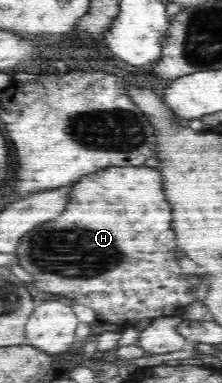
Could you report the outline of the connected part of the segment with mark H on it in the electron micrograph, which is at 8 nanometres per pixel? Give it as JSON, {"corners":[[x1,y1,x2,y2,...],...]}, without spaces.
{"corners":[[144,165,124,167,124,169,112,166,82,176,80,177,80,181,73,183,74,187,70,187,72,189,70,191,70,201,68,201,64,213,61,213,60,217,56,219,40,224,37,228,32,229,31,232,26,233,25,236,20,238,20,245,16,249,17,260,20,267,23,267,32,275,34,289,46,291,46,293,54,293,54,295,62,295,68,301,71,300,82,305,87,305,98,313,99,319,102,322,116,324,125,328,141,319,150,318,153,321,157,317,180,315,186,305,194,303,196,298,192,296,191,290,201,282,203,277,198,273,184,276,180,272,178,260,172,259,174,257,172,249,176,249,176,235,174,235,172,225,170,225,172,223,172,209,170,209,168,201,164,199,164,193,162,193,163,183,160,181,160,177,161,173,159,169,152,169]]}

